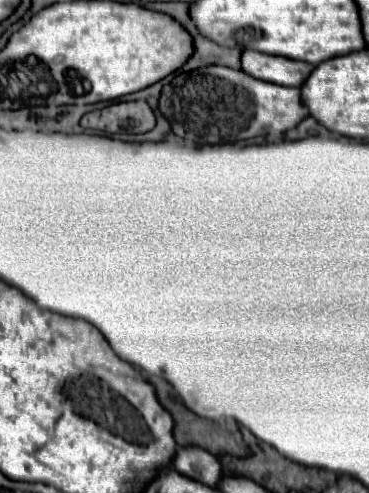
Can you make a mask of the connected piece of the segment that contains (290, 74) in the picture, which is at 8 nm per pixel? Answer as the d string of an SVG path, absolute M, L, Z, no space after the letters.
M244 51L240 57L240 65L242 65L242 71L250 73L252 77L258 77L262 81L270 81L276 85L286 85L286 87L300 87L302 81L314 69L314 65L304 61L294 61L286 57L256 53L256 51Z

